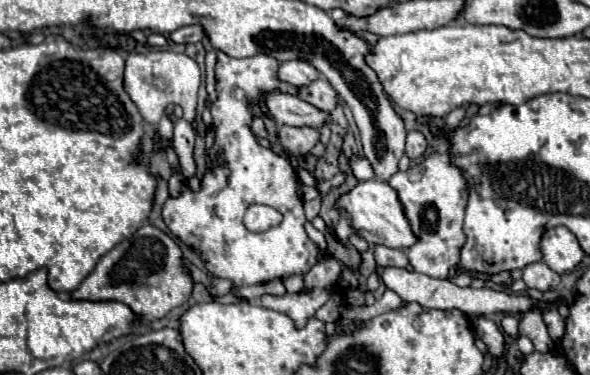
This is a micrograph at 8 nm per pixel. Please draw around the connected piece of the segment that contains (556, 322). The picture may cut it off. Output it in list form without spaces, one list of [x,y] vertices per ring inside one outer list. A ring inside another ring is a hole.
[[[547,308],[547,312],[543,312],[543,320],[547,324],[547,330],[549,330],[551,338],[557,342],[563,336],[563,332],[565,332],[563,318],[559,316],[559,312],[555,308]]]

